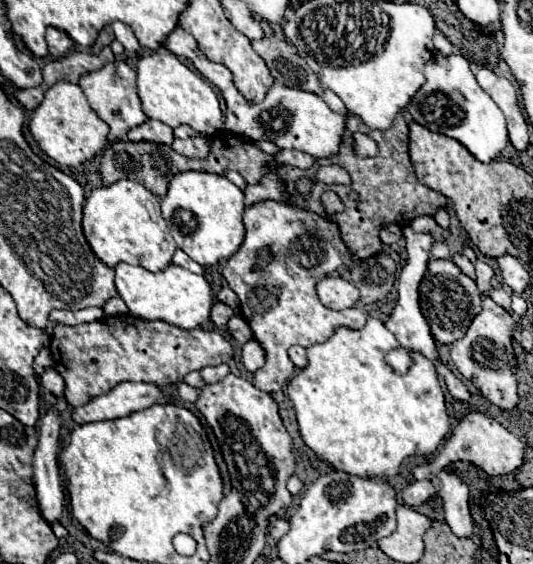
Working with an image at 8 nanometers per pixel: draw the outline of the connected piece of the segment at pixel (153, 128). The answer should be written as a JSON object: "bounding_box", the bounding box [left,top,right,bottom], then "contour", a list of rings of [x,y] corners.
{"bounding_box":[126,119,174,145],"contour":[[[148,119],[146,123],[134,127],[128,131],[126,135],[128,141],[152,141],[152,143],[164,143],[164,145],[170,145],[174,135],[172,135],[172,129],[168,125],[164,125],[162,121],[154,121],[154,119]]]}

